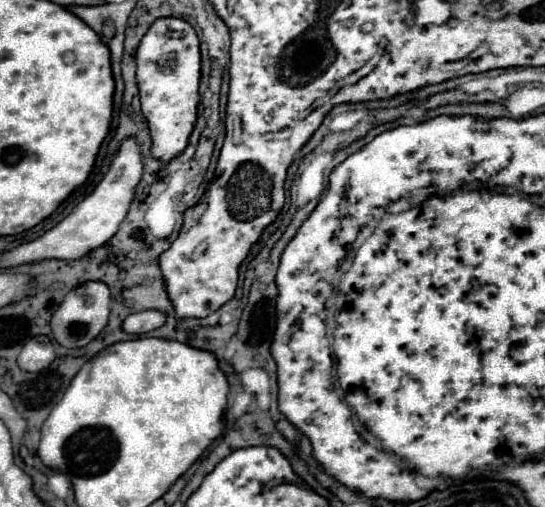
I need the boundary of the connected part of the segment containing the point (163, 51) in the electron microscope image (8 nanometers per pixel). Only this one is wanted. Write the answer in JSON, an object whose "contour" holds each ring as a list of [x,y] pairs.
{"contour":[[[157,19],[137,49],[137,83],[141,93],[141,109],[151,133],[151,155],[169,162],[185,151],[197,123],[199,83],[201,79],[200,41],[185,19]]]}

